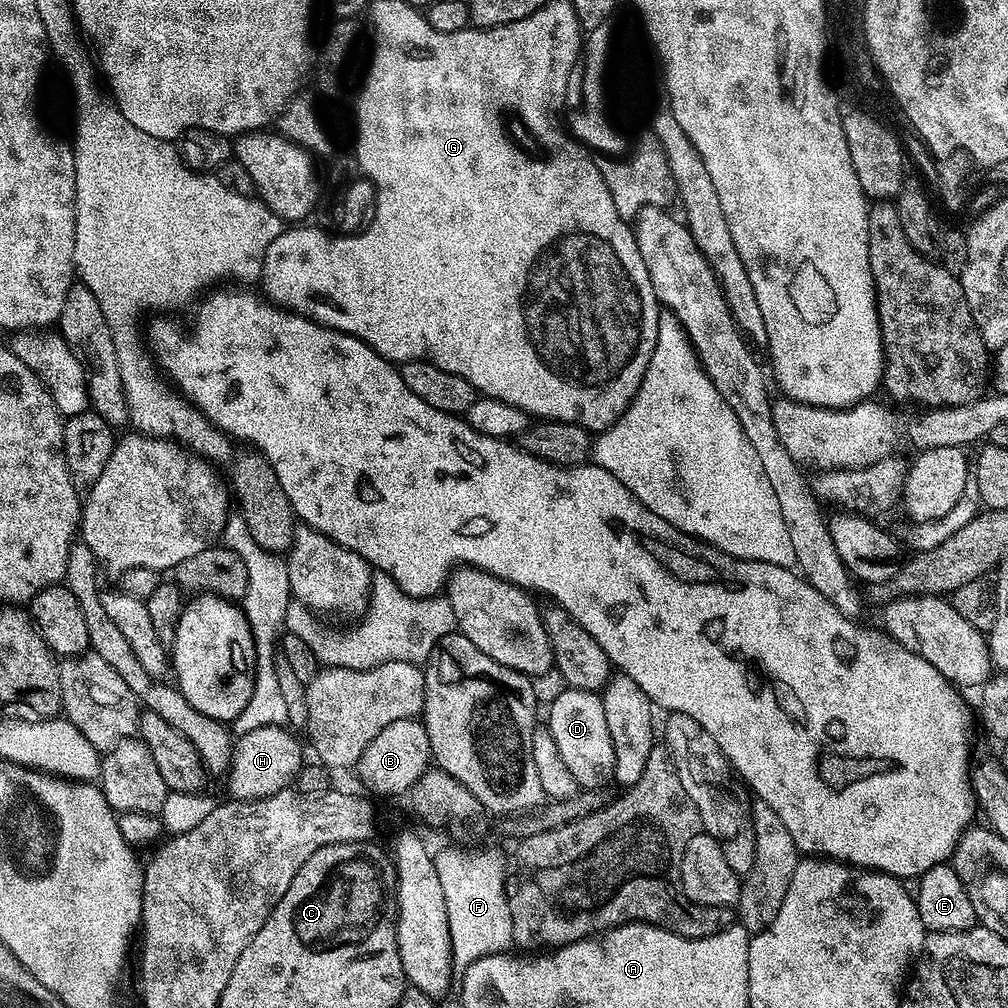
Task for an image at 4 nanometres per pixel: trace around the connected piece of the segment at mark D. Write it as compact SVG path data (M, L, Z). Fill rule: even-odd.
M565 687L552 700L548 708L546 727L566 762L566 770L574 774L581 789L596 790L599 784L609 783L614 770L614 742L610 742L610 729L606 726L603 699L597 693Z

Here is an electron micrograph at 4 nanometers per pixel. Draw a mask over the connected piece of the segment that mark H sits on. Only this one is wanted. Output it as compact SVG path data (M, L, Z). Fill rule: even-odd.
M276 725L259 727L239 737L233 745L231 766L226 776L230 796L235 800L261 800L287 791L304 764L302 750L289 729Z

